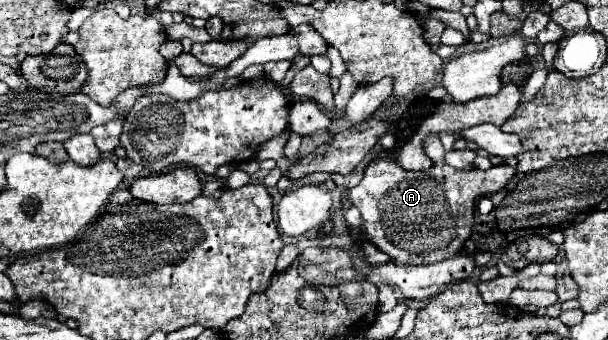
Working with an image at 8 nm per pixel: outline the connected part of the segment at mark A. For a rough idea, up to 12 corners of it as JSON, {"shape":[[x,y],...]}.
{"shape":[[438,136],[426,174],[368,164],[350,200],[396,264],[430,264],[470,238],[508,164],[456,170]]}

